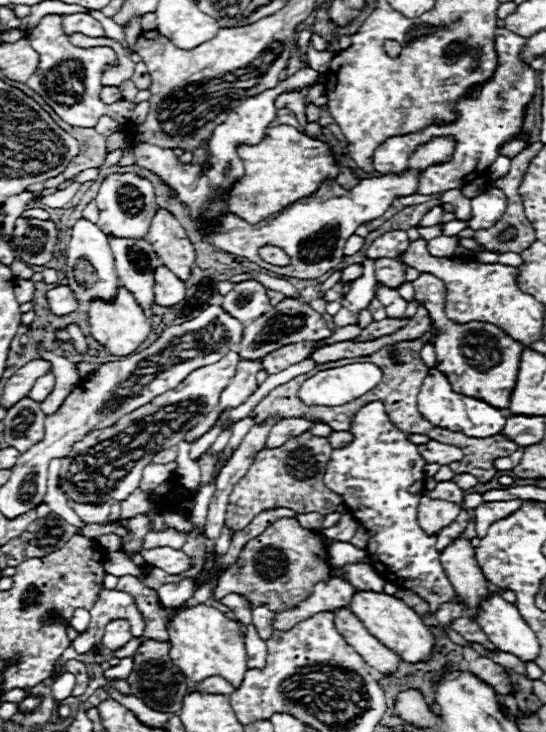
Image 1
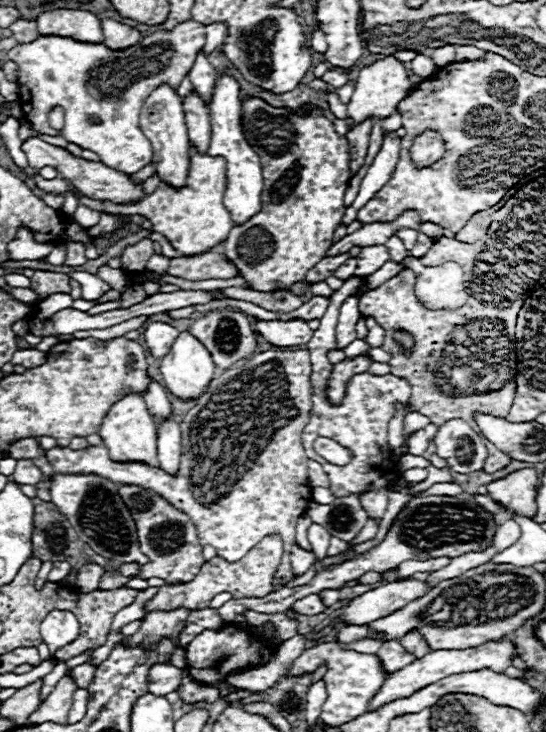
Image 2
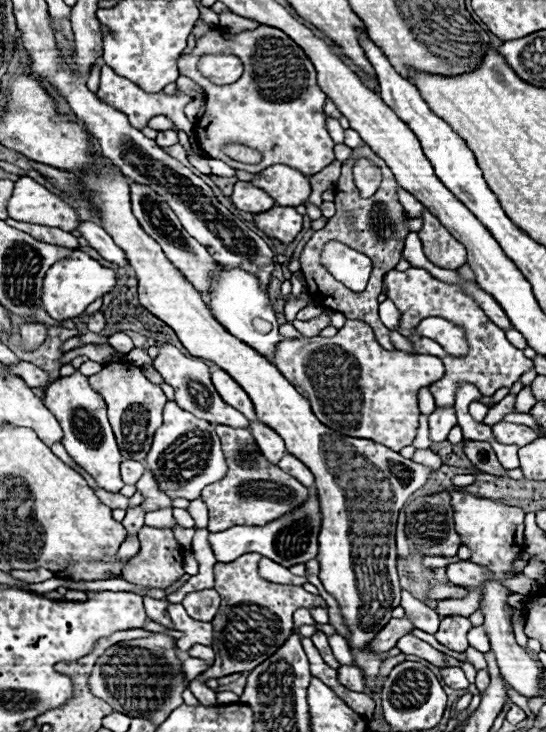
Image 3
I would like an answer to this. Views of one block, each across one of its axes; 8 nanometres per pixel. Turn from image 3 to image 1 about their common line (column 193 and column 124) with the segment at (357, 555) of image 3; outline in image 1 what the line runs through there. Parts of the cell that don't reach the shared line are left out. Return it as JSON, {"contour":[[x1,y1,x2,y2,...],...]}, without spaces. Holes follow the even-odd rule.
{"contour":[[124,286,118,288,118,294,112,302,104,302,104,300,96,298,88,306,90,306,88,322,92,328,90,330,92,338,96,338,102,346,106,346,116,356,126,356,126,354,134,352,152,330,150,318,146,318,144,310,140,310,140,304,132,298,132,294,128,290,124,290]]}

